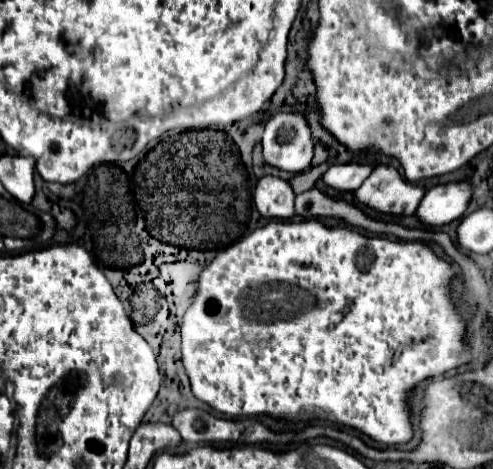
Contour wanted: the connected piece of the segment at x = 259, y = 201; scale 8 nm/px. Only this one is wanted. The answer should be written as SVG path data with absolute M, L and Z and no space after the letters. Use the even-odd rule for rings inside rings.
M265 176L257 182L253 202L261 216L275 218L275 220L287 220L295 214L293 210L295 194L289 186L289 182L273 176Z

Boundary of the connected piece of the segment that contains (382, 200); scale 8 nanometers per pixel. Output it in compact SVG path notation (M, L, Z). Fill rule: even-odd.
M379 166L361 184L361 188L355 190L355 200L379 214L411 216L423 194L425 190L421 186L403 180L395 168Z

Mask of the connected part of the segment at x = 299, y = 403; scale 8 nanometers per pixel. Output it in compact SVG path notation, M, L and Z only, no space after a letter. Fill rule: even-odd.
M319 220L269 222L267 226L257 228L249 236L237 240L229 248L217 252L215 260L201 272L197 298L187 310L183 318L183 326L181 326L182 361L187 370L187 376L191 380L193 394L199 400L211 404L215 410L229 414L233 418L255 416L255 414L265 414L265 412L271 416L297 418L307 424L327 422L327 418L333 418L331 422L357 428L363 434L387 446L409 442L411 424L409 424L409 412L407 412L407 400L405 400L407 390L417 380L423 380L429 376L443 376L447 370L459 368L461 364L467 364L475 358L473 350L467 348L465 344L465 322L457 314L449 298L449 280L453 276L455 276L453 268L443 258L437 258L425 244L419 244L419 242L401 242L401 240L389 240L389 238L379 238L379 236L363 236L357 230L351 230L347 226L327 228ZM383 266L389 266L389 272L383 272ZM245 294L249 294L247 300L251 300L251 308L247 310L249 318L245 318L243 302L241 302Z

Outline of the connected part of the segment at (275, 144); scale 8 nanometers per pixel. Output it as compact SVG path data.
M277 114L263 132L263 160L265 164L299 174L309 168L313 158L313 140L309 126L301 114Z

